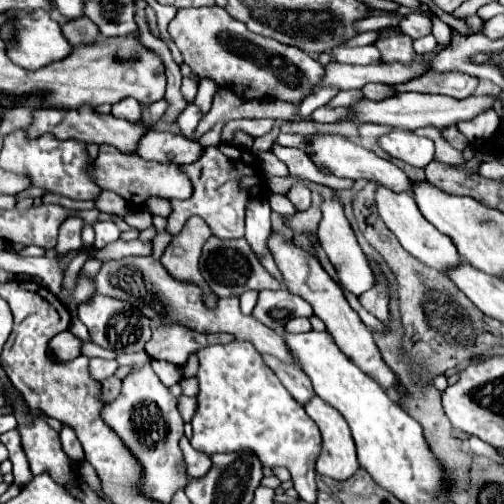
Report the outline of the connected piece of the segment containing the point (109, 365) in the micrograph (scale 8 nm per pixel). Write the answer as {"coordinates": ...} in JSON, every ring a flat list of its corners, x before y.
{"coordinates":[[92,358,89,360,89,372,93,373,93,377,97,381,103,381,107,379,109,375,113,375,116,372,119,365,115,360,105,360,102,358]]}

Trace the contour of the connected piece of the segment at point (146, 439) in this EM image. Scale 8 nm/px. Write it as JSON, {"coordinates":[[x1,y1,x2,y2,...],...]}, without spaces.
{"coordinates":[[151,359,143,365,133,365,131,367,131,373,123,379,123,389,121,389,121,395,109,405,105,407,105,423,115,431,119,433,119,437,129,445,129,449,133,449,135,457,141,461,143,465,143,471,145,471,145,477,143,477,143,493,149,495,149,497,155,497,157,501,171,501,173,493,177,489,183,489,185,487,185,463,183,463,183,455,181,455,181,449,179,449,179,439,183,435,183,419,177,411,177,399,169,395,167,387,159,381,159,377,155,375,153,367,151,367]]}

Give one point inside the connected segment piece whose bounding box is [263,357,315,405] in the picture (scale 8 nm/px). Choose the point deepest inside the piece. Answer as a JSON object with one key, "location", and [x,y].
{"location":[296,382]}

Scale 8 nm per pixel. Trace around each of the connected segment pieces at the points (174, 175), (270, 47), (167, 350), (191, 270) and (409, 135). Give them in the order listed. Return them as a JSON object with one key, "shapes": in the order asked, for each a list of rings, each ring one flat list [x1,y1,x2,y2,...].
{"shapes":[[[101,145,99,155,95,159,95,171,93,179,109,191,119,193,125,197,125,201,131,203,131,207,143,207,145,199,149,195,163,197,163,199,185,199,191,195,193,187,189,185,189,179,183,177,183,173,177,169,175,163,155,163,155,161,145,161,139,155,123,155,111,145]],[[221,7,179,9,169,23,169,35,179,47,185,63,199,75,211,77,219,87,229,87,241,99,275,97,299,105,313,93,317,77,323,73,323,65,309,53,279,43,271,37,251,33,245,23,233,19]],[[161,325,153,329,153,337,147,341,145,351,153,359,165,359,173,365,181,367,189,353,197,353,199,349,215,343,231,343,235,341,229,333,199,333,187,329,183,325]],[[191,217,185,223,183,231,177,237,173,237,173,241,169,243,169,247,165,249,165,253,161,255,159,261,161,261,161,265,165,265,167,273,173,279,201,287,203,297,205,297,205,307,213,309,213,305,217,305,219,297,205,283,199,267,201,247,209,237,211,237,211,233,209,233,209,227,205,225,205,221,201,221,201,217]],[[393,129,387,135,381,135,379,145,391,157,397,157,413,167,429,165,435,153,431,139,425,139,413,131,401,131,401,129]]]}

